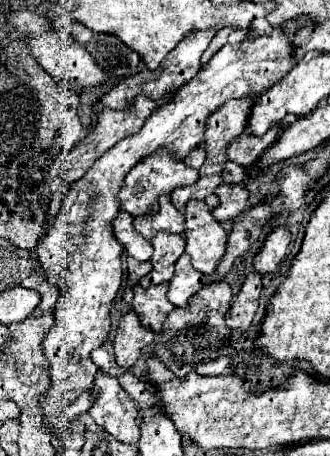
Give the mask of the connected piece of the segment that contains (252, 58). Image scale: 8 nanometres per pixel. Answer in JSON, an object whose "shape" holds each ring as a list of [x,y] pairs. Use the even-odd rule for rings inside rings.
{"shape":[[[297,19],[295,23],[287,23],[285,29],[273,29],[267,35],[249,37],[233,45],[223,45],[213,55],[209,65],[201,69],[191,79],[191,83],[175,93],[173,103],[155,109],[137,135],[131,135],[111,147],[79,181],[71,185],[59,217],[55,217],[45,239],[41,241],[41,245],[37,245],[37,257],[45,279],[59,289],[59,299],[53,311],[55,323],[43,341],[43,351],[51,363],[51,389],[39,399],[45,425],[53,437],[61,439],[71,435],[73,425],[61,419],[63,411],[73,405],[81,393],[93,389],[97,367],[93,365],[89,353],[91,349],[101,347],[111,331],[109,311],[123,281],[123,247],[113,237],[111,221],[119,213],[117,193],[123,185],[125,175],[143,157],[163,147],[173,149],[173,155],[183,159],[191,149],[203,143],[207,117],[221,103],[231,97],[245,97],[251,93],[259,95],[267,91],[275,81],[283,79],[283,75],[287,75],[287,71],[291,71],[291,67],[297,63],[297,57],[291,57],[293,45],[289,39],[303,25],[311,27],[307,19]],[[93,195],[97,195],[97,201],[91,199]]]}

